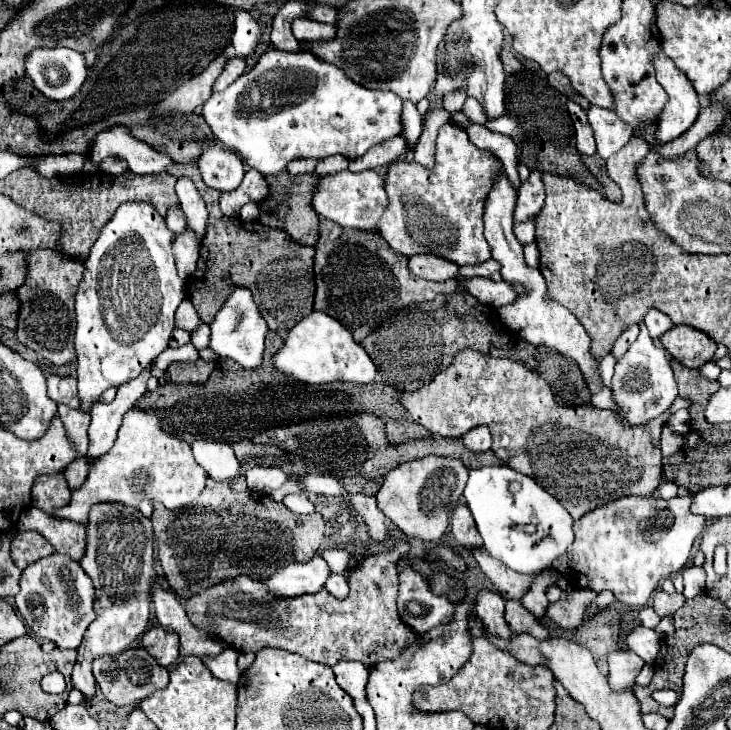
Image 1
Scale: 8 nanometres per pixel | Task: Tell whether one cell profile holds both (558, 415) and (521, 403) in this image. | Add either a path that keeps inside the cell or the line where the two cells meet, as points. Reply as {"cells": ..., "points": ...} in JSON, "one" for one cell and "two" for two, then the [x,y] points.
{"cells":"one","points":[[540,407]]}

